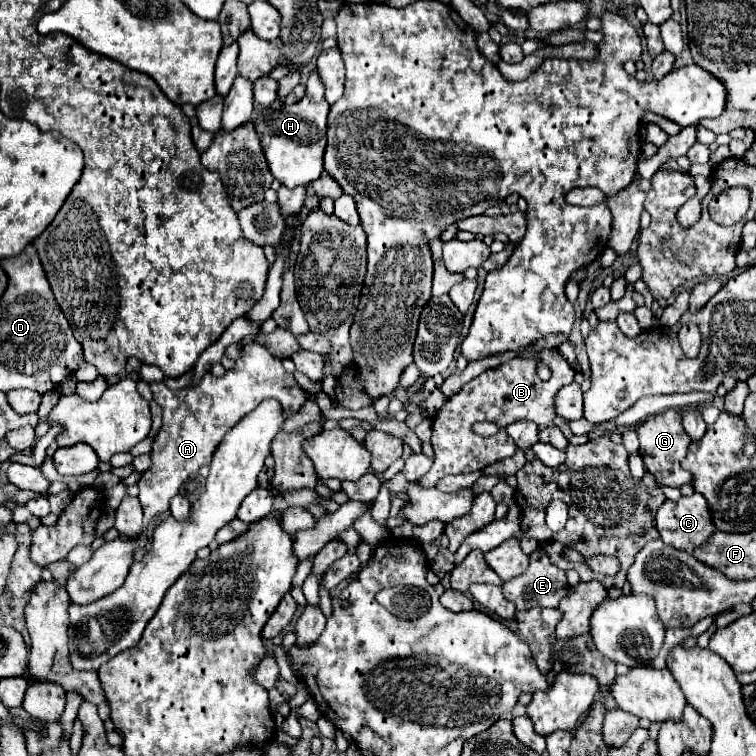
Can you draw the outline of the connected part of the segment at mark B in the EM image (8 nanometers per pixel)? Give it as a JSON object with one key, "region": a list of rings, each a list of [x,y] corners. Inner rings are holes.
{"region":[[[553,348],[553,350],[541,350],[541,362],[545,362],[551,370],[553,370],[553,376],[551,380],[541,380],[535,372],[537,368],[537,362],[535,360],[523,360],[523,358],[513,358],[493,370],[487,370],[483,374],[479,374],[477,378],[473,378],[471,382],[467,382],[455,396],[451,396],[445,406],[439,410],[439,414],[433,418],[433,436],[431,436],[431,444],[433,444],[433,450],[435,450],[435,462],[431,466],[431,470],[419,480],[423,486],[435,486],[443,476],[447,474],[467,474],[467,472],[479,472],[483,470],[485,466],[497,462],[497,460],[503,460],[503,458],[509,458],[517,452],[517,444],[507,436],[505,432],[505,426],[511,424],[511,422],[517,422],[517,420],[533,420],[539,428],[545,428],[545,426],[551,426],[553,420],[555,420],[555,408],[553,408],[553,402],[555,402],[555,394],[559,392],[561,386],[567,386],[573,382],[573,376],[575,376],[575,370],[567,364],[567,360]],[[481,420],[489,420],[489,422],[495,422],[499,426],[499,432],[495,436],[489,436],[489,438],[483,438],[479,434],[475,434],[471,430],[471,426],[475,422],[481,422]]]}

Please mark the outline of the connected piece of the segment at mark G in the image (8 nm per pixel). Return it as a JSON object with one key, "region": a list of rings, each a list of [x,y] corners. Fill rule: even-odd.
{"region":[[[665,410],[649,420],[645,420],[643,424],[637,426],[637,434],[639,434],[639,440],[641,440],[641,448],[639,448],[639,454],[645,462],[645,468],[649,474],[655,476],[657,484],[659,486],[673,486],[673,488],[679,488],[683,484],[689,484],[691,482],[691,472],[683,470],[681,468],[681,460],[685,458],[687,454],[687,448],[691,444],[691,438],[685,434],[683,426],[681,426],[681,414],[679,410]]]}

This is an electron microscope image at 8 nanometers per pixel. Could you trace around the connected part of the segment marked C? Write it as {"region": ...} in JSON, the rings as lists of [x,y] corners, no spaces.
{"region":[[[691,494],[691,496],[681,496],[679,500],[665,500],[655,516],[655,526],[661,534],[661,540],[665,544],[671,544],[677,550],[685,550],[685,552],[693,552],[699,544],[703,544],[709,534],[715,532],[711,514],[709,514],[709,506],[707,500],[701,494]]]}

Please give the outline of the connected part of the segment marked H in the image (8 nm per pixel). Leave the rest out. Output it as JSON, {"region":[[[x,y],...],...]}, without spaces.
{"region":[[[311,72],[307,78],[307,94],[301,102],[293,106],[271,106],[263,108],[261,114],[253,120],[259,140],[263,144],[265,160],[269,160],[269,170],[275,180],[287,188],[307,186],[315,182],[323,172],[323,154],[325,154],[325,130],[329,104],[323,96],[323,82],[317,72]]]}

